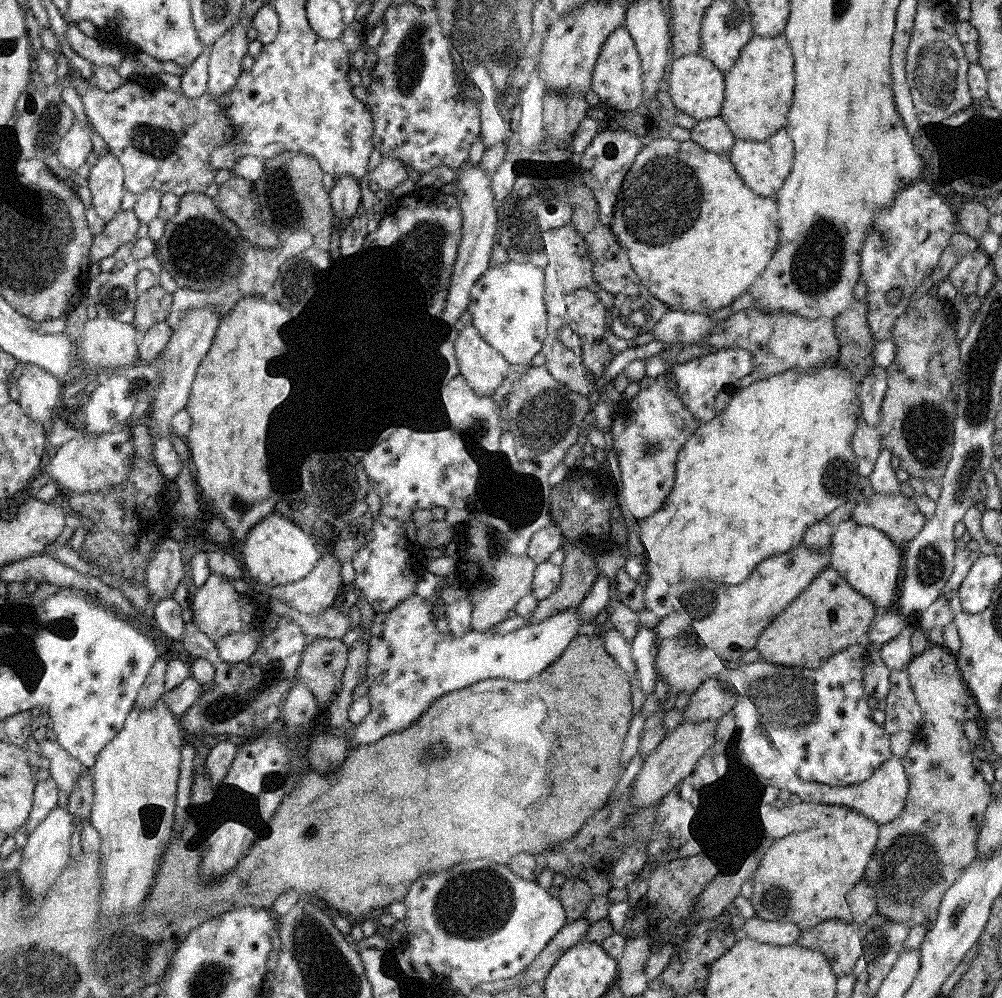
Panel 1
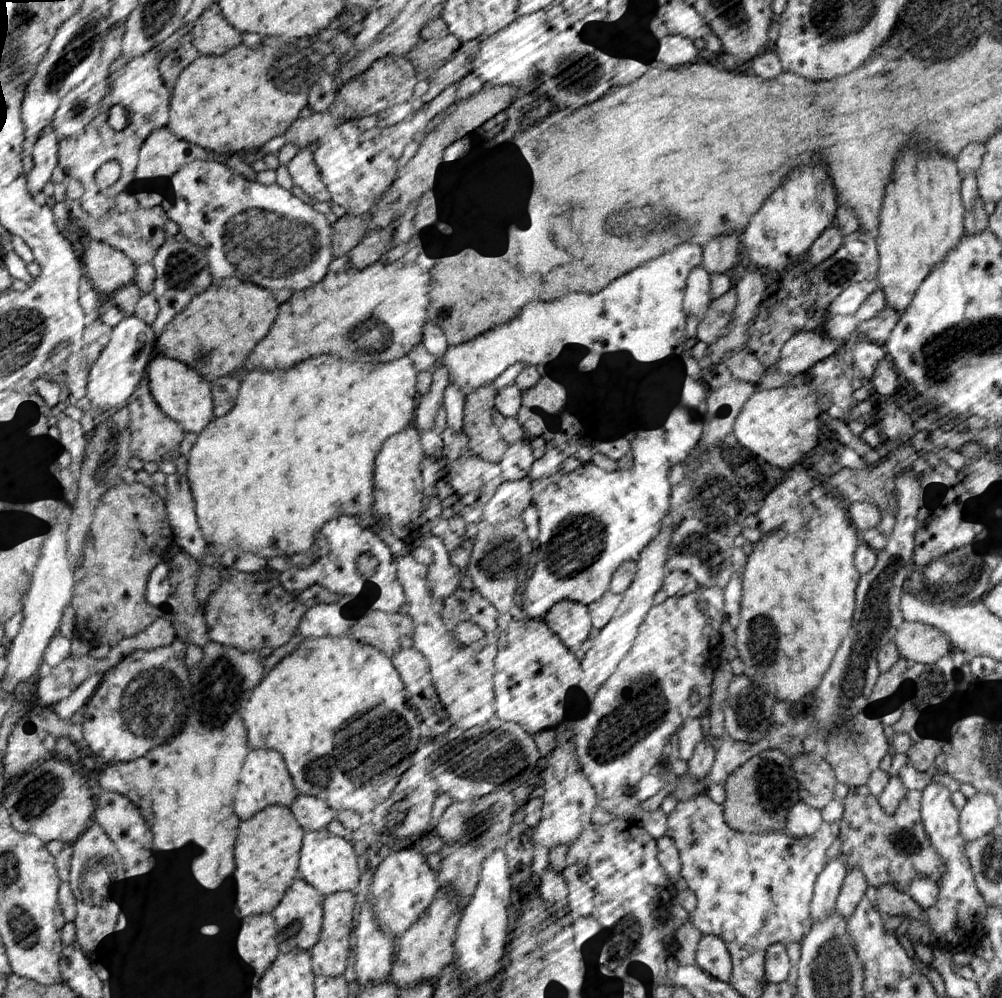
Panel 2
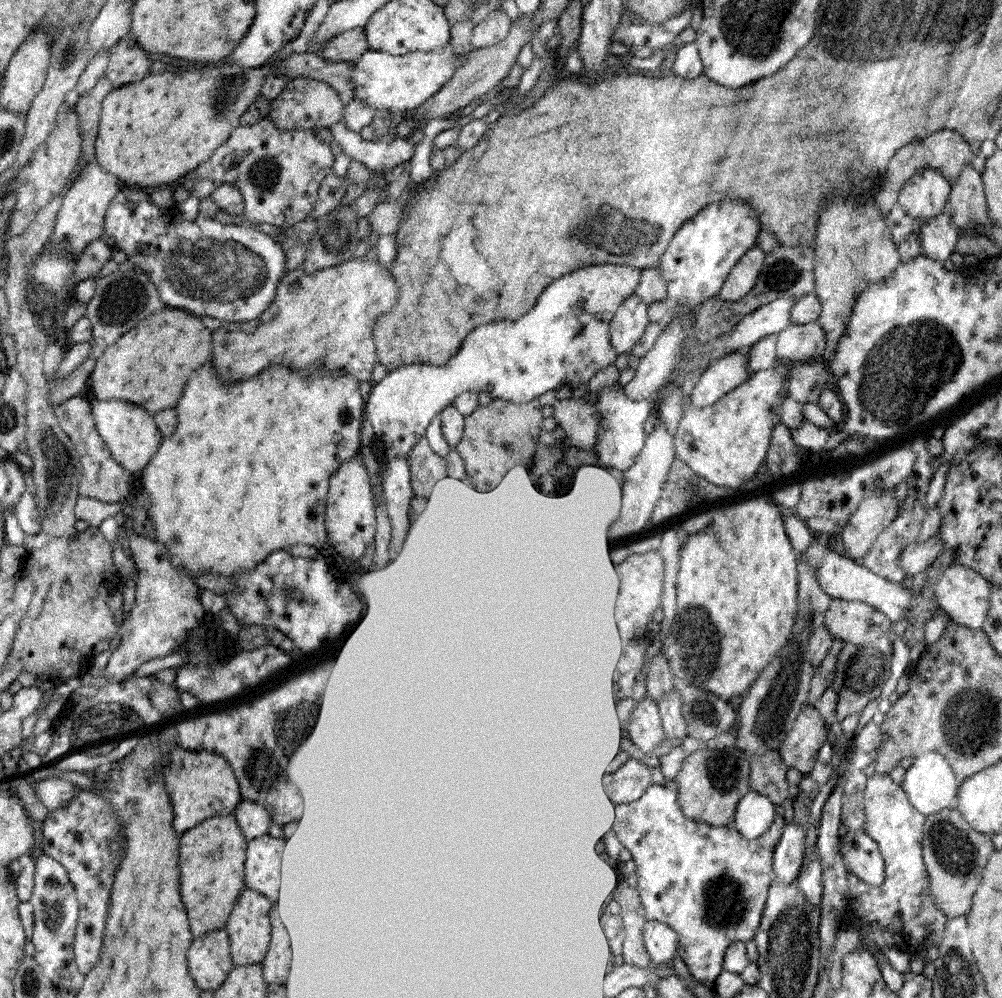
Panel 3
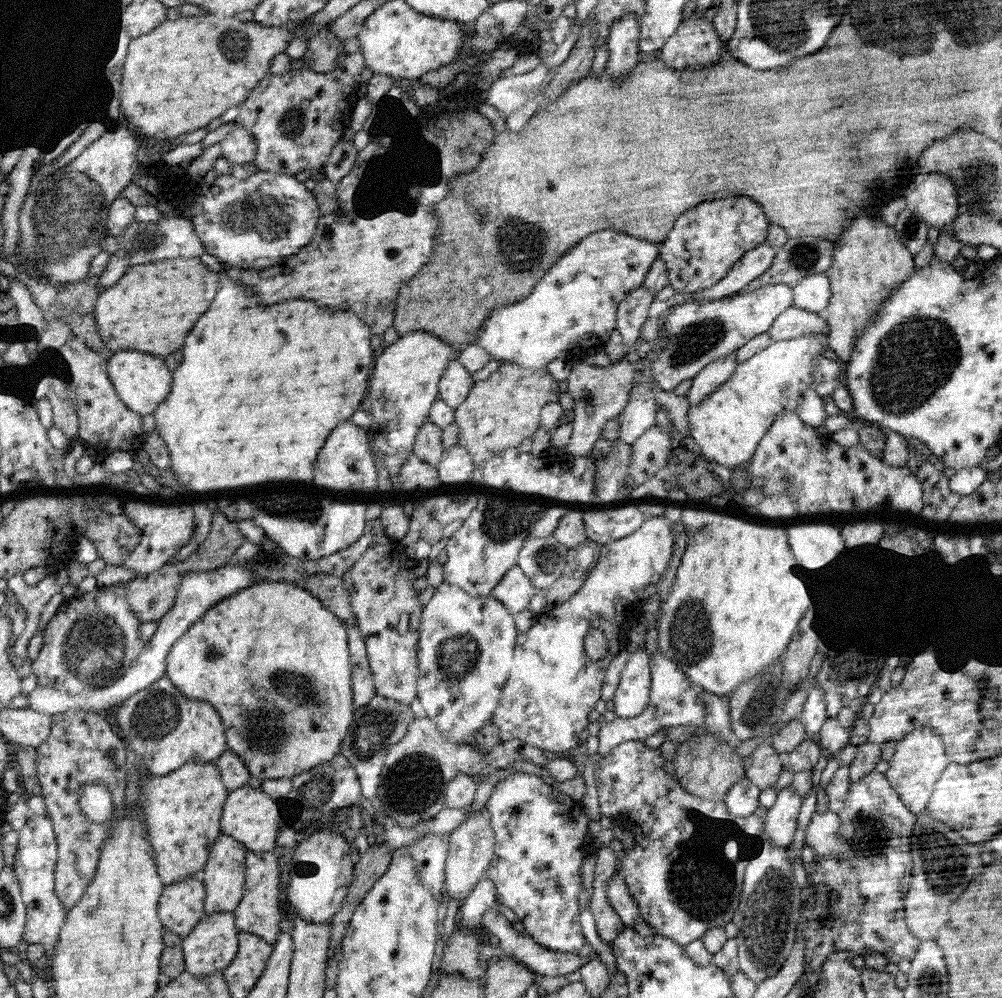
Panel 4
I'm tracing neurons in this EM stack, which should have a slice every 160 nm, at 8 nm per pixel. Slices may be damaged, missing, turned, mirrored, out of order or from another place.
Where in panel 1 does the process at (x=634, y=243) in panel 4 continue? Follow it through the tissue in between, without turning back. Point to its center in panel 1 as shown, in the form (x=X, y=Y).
(x=409, y=663)

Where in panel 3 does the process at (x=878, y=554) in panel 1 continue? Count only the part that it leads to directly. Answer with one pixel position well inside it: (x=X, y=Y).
(x=132, y=433)

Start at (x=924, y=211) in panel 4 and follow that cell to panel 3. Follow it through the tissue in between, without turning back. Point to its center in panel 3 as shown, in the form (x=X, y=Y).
(x=929, y=191)

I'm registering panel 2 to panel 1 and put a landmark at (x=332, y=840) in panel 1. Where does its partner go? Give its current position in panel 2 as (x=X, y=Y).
(x=720, y=140)

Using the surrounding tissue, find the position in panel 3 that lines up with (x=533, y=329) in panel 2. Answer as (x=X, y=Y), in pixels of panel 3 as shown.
(x=467, y=349)

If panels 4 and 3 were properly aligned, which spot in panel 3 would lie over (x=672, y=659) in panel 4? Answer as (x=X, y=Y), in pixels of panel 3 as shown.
(x=680, y=679)

